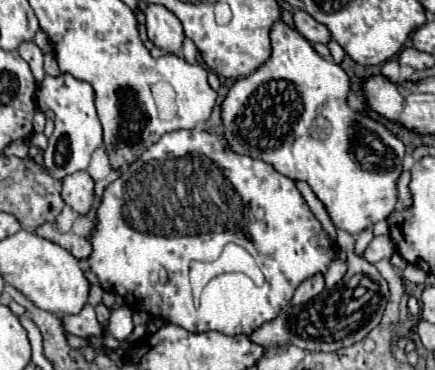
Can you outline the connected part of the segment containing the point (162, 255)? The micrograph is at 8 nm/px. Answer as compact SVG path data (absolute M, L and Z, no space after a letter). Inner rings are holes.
M200 129L162 135L158 143L148 147L136 163L104 189L100 207L96 209L96 227L90 233L90 243L92 253L86 261L104 291L114 291L122 295L132 309L162 317L186 331L220 331L224 335L250 335L266 321L272 321L280 309L290 303L296 287L318 271L326 273L330 259L336 255L336 245L328 239L292 179L280 175L272 165L260 159L232 153L222 135ZM196 177L202 185L200 195L204 203L196 203ZM162 269L168 273L166 283L160 283L158 273Z

